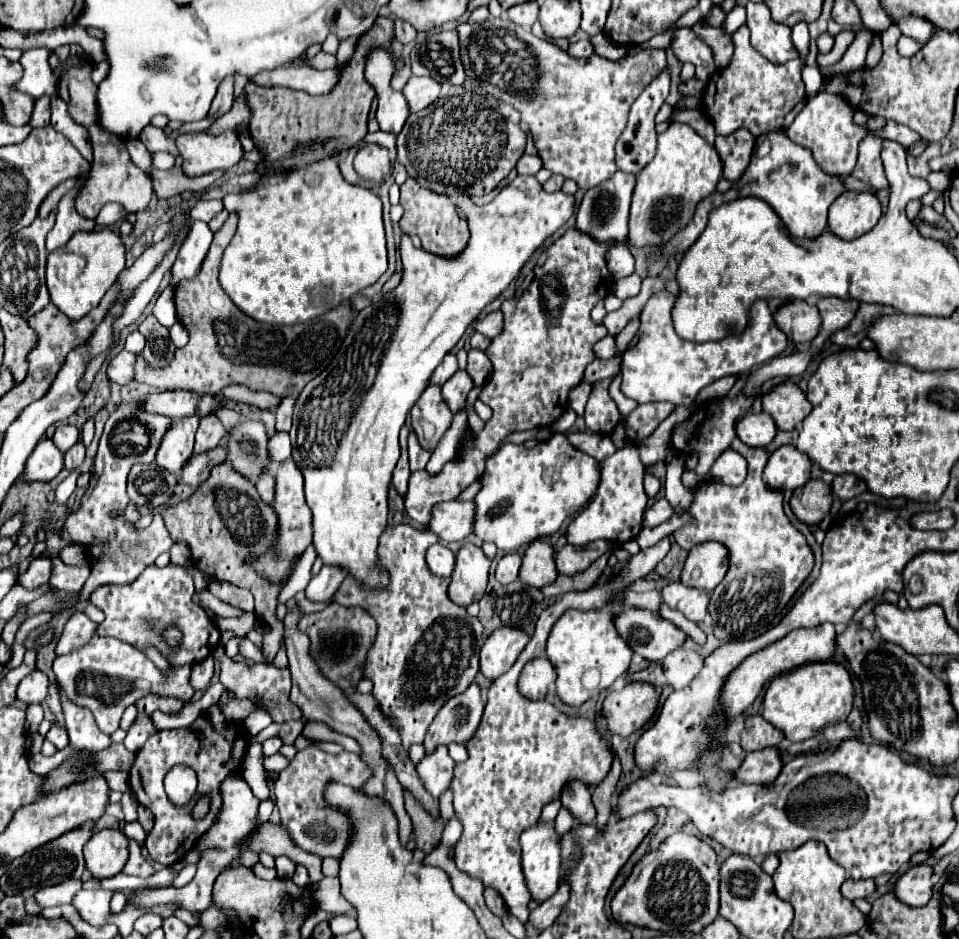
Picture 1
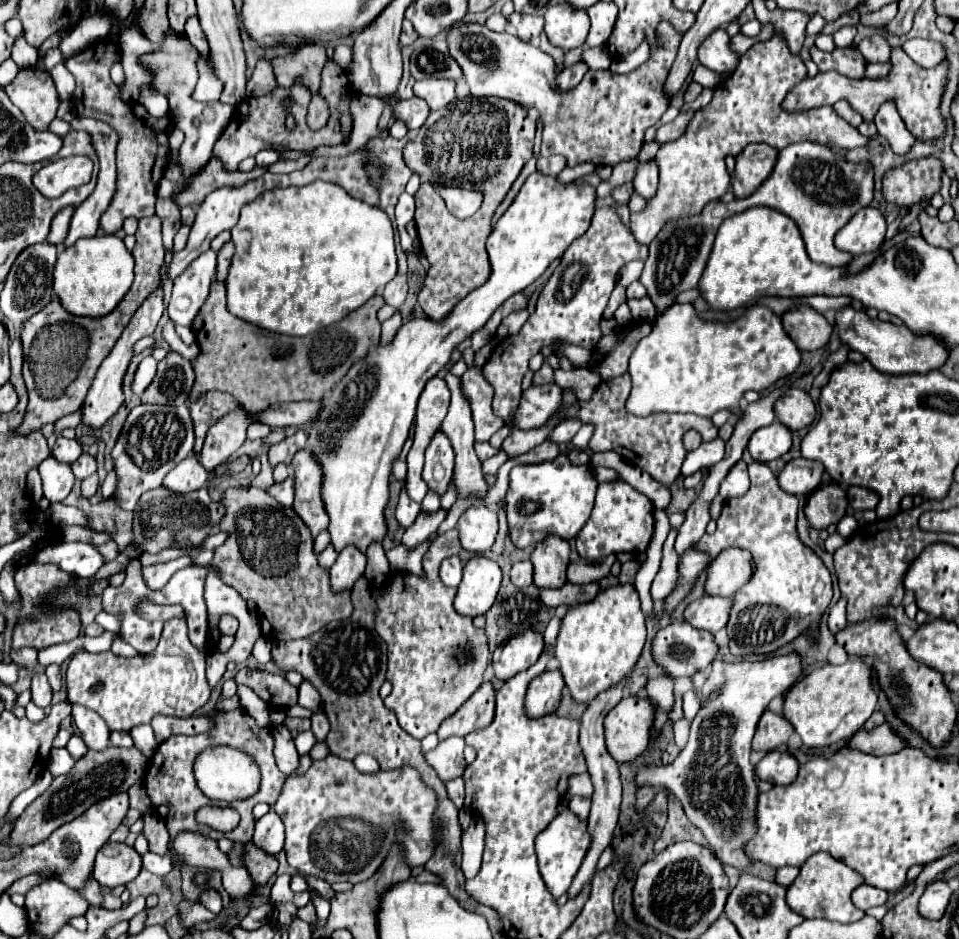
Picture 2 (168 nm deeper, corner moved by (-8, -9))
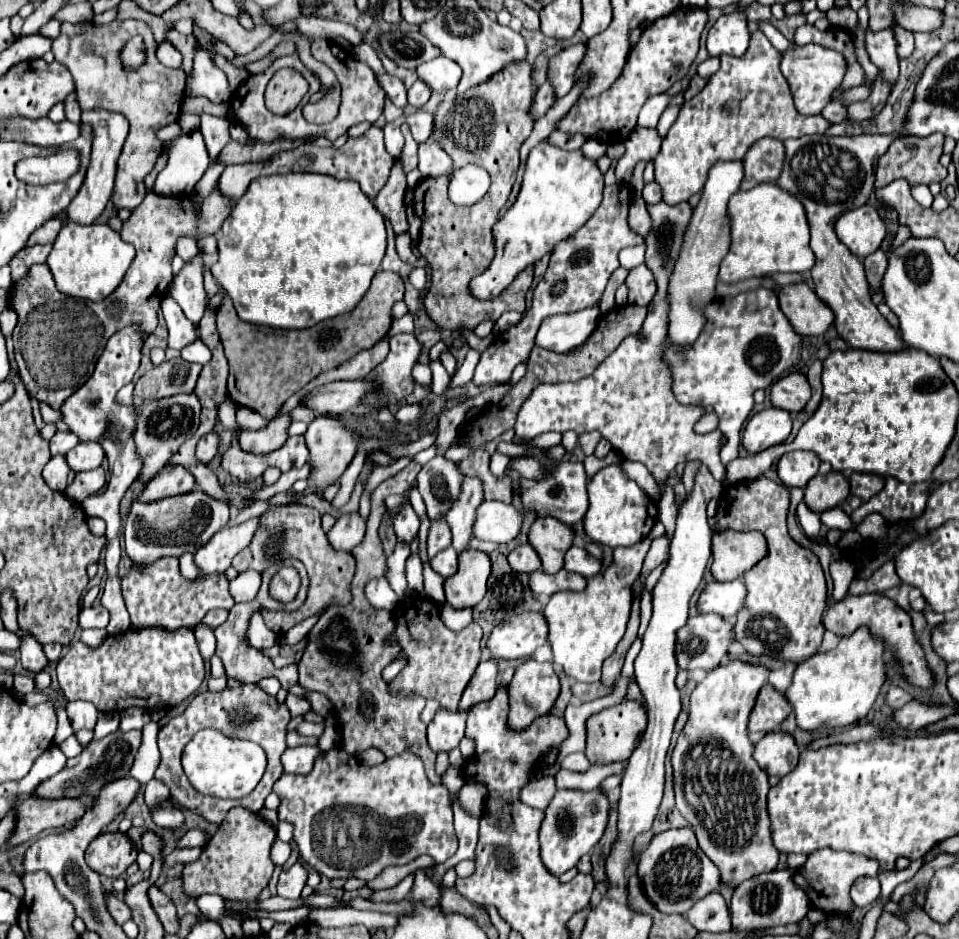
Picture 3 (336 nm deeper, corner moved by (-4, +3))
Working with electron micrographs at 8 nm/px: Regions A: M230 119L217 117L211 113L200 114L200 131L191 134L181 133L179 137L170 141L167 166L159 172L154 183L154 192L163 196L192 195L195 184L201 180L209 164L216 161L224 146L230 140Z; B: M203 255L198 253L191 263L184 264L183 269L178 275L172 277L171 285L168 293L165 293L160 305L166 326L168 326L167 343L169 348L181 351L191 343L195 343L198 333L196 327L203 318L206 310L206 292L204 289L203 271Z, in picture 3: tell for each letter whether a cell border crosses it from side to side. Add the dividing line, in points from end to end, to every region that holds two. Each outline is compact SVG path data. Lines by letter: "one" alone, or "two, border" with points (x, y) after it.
A: two, border (200, 131), (204, 146), (211, 161)
B: two, border (168, 292), (184, 315), (196, 326)

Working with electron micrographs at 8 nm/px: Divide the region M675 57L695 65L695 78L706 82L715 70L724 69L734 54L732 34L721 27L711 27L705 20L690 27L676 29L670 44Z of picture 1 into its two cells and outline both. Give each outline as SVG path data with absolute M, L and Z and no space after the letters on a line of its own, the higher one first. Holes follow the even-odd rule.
M705 20L692 26L693 31L711 47L716 70L724 69L731 62L734 54L732 34L726 33L721 27L711 27Z
M693 28L676 29L670 48L683 64L688 62L695 65L695 78L700 82L706 82L715 73L716 67L711 47L693 31Z

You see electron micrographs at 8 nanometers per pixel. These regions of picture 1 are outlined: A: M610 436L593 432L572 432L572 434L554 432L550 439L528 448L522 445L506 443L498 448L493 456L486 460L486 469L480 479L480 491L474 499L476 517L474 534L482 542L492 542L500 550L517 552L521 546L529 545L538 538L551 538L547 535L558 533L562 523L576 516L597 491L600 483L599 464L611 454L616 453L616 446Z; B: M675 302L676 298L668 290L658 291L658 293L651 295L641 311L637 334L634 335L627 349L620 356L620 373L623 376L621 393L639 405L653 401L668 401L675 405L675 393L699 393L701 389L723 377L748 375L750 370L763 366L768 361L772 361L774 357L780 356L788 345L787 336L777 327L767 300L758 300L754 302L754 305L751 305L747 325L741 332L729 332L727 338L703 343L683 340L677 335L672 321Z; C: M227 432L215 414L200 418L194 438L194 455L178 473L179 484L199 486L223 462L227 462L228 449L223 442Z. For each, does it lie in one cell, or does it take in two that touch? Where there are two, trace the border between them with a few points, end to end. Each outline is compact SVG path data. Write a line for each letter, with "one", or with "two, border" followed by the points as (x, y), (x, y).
A: two, border (566, 433), (567, 439), (576, 448), (586, 452), (599, 463)
B: one
C: two, border (222, 443), (205, 452), (194, 454)

